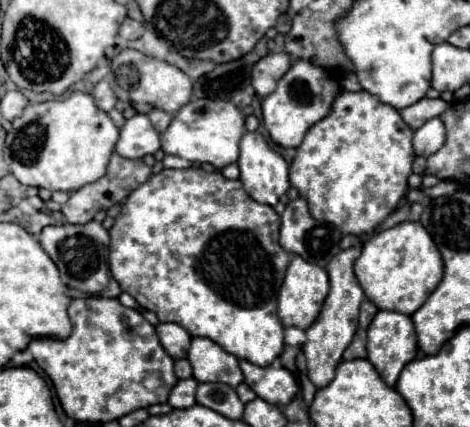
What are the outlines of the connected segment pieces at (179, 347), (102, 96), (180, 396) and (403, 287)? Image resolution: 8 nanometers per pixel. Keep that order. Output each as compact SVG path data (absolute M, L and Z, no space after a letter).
M158 323L156 325L156 333L160 337L162 347L166 349L166 353L172 359L186 357L192 337L180 325L176 325L176 323Z
M100 81L100 83L94 87L92 97L94 97L96 105L98 105L100 109L104 109L104 111L110 111L110 109L116 105L116 101L118 101L106 81Z
M194 377L178 381L176 387L170 391L168 403L170 403L174 409L186 409L188 405L194 405L194 403L196 403L196 399L194 399L196 387L198 387L198 381L196 381Z
M400 223L392 229L376 233L370 241L364 243L362 255L354 265L356 277L364 295L384 311L398 311L404 315L412 315L424 301L428 293L436 289L440 277L444 275L444 265L440 251L436 249L432 237L420 223Z

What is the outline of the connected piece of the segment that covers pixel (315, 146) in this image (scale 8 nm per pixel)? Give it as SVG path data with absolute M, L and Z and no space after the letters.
M342 91L328 117L318 121L296 149L290 165L290 183L308 201L312 217L336 225L344 235L360 235L378 227L408 191L408 177L412 175L412 129L402 121L398 111L390 105L376 101L368 91Z

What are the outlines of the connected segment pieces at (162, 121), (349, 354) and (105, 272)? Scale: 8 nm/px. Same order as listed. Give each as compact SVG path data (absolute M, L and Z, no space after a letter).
M152 109L150 113L148 113L148 119L152 121L152 125L154 125L154 129L158 131L158 133L164 133L164 129L170 125L170 121L172 121L172 115L170 113L166 113L166 111L160 111L160 109Z
M358 329L358 333L354 335L352 343L348 345L348 349L344 351L344 361L350 361L350 359L358 359L358 357L366 357L366 335L362 329Z
M90 221L86 225L50 225L44 227L40 237L40 245L50 255L60 271L60 279L70 289L78 289L82 293L98 295L108 287L110 269L108 269L108 233L100 223Z

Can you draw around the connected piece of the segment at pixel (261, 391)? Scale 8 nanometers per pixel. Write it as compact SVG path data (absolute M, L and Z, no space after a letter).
M240 361L240 369L246 385L270 405L288 405L298 391L298 383L288 369L258 367L250 361Z

